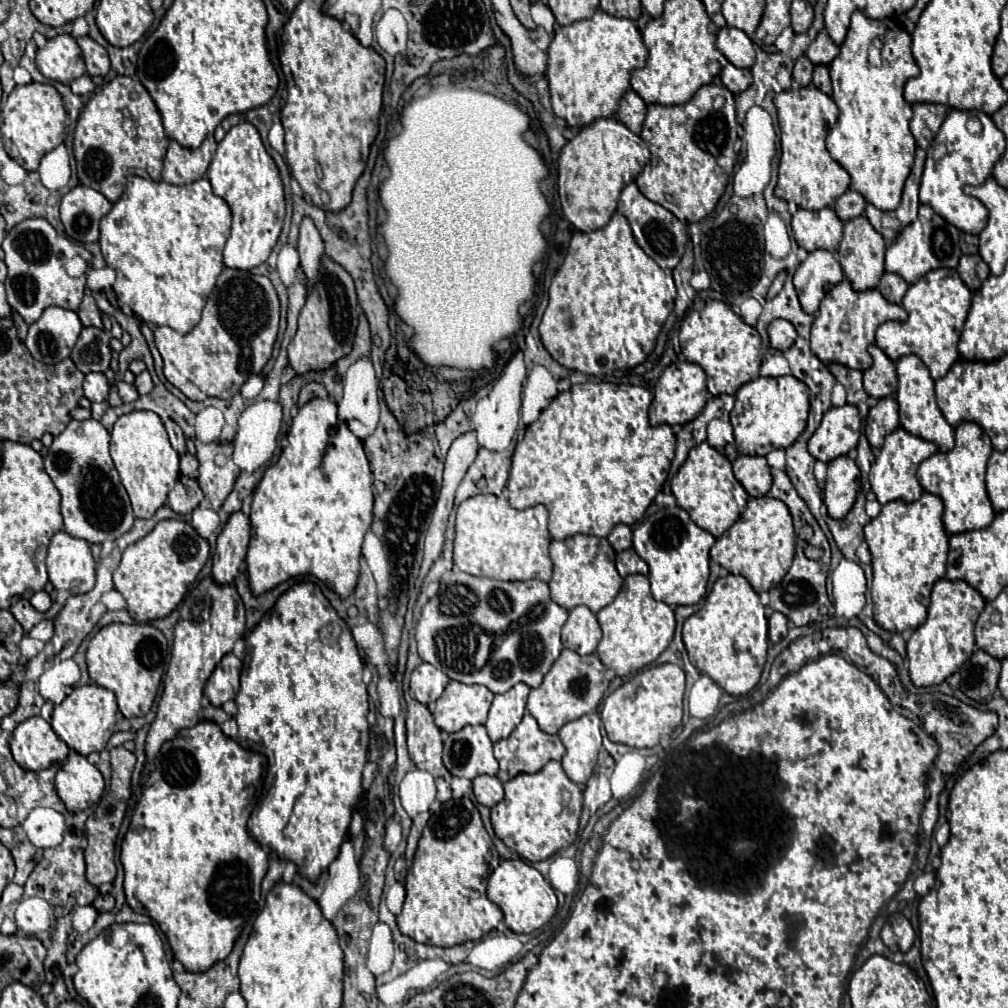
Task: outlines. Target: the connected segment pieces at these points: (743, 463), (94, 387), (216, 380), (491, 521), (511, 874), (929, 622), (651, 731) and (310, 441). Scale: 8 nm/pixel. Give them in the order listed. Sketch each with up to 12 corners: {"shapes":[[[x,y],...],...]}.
{"shapes":[[[739,456],[733,474],[749,496],[765,496],[771,468],[763,456]],[[87,374],[85,398],[103,402],[109,395],[105,374]],[[223,268],[191,332],[153,334],[191,400],[229,400],[271,358],[271,280]],[[479,494],[457,508],[459,570],[552,578],[549,512]],[[501,860],[487,896],[505,924],[529,934],[549,922],[557,896],[525,860]],[[941,578],[907,642],[915,686],[941,684],[973,652],[983,596]],[[637,672],[601,720],[611,742],[653,748],[681,724],[685,672]],[[297,408],[255,488],[255,594],[299,574],[355,590],[373,520],[361,440]]]}

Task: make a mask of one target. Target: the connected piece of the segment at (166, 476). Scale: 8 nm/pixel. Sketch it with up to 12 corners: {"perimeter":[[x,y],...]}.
{"perimeter":[[119,416],[111,458],[137,518],[181,476],[161,418]]}

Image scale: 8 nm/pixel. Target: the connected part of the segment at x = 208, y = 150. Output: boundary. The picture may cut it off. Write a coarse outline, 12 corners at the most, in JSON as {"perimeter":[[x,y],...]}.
{"perimeter":[[213,136],[191,150],[171,140],[163,182],[201,180],[215,156]]}

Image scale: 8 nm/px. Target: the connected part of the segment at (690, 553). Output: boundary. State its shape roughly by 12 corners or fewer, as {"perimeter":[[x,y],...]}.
{"perimeter":[[679,506],[633,530],[653,598],[697,604],[715,538]]}

